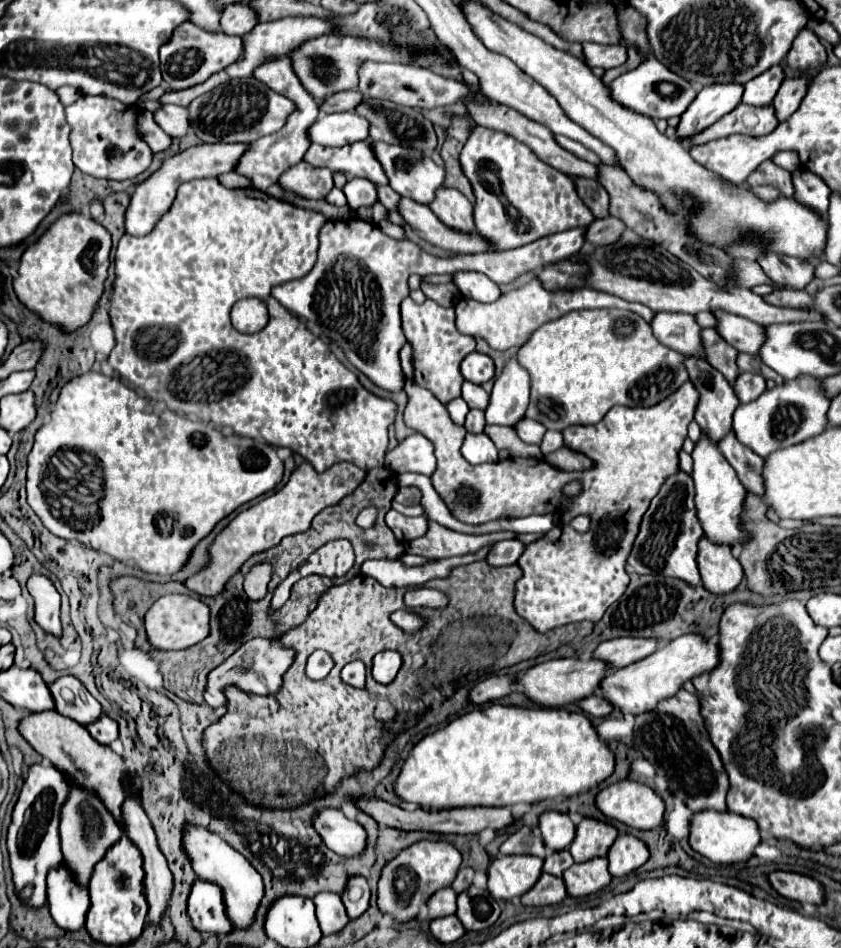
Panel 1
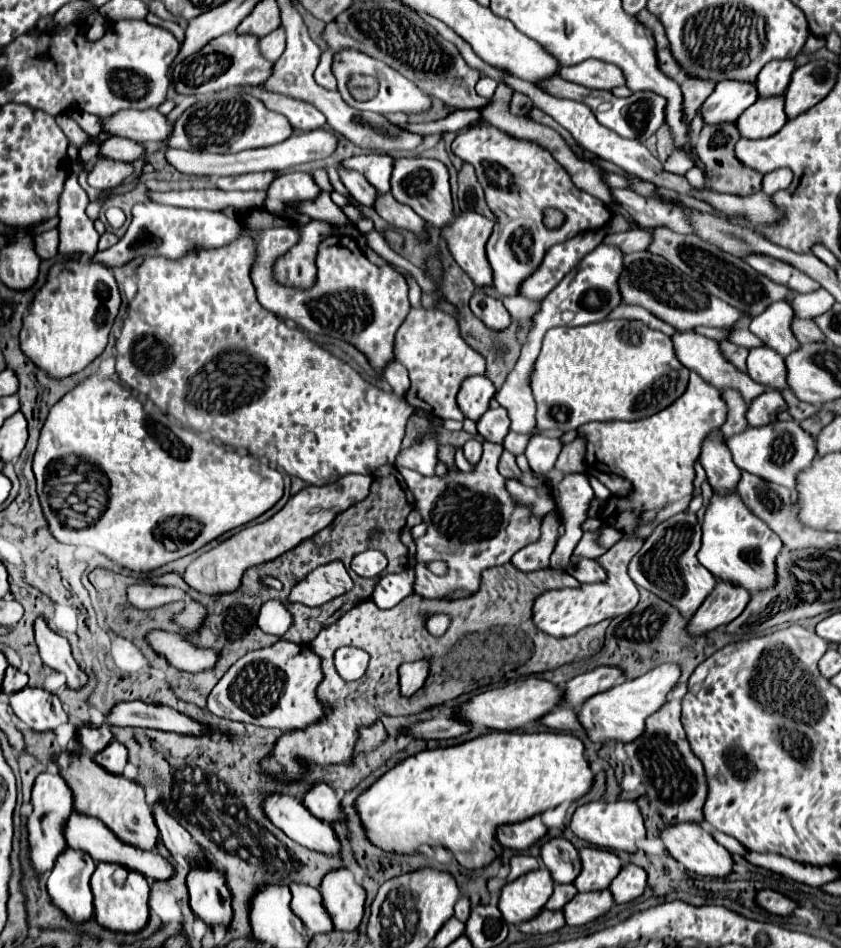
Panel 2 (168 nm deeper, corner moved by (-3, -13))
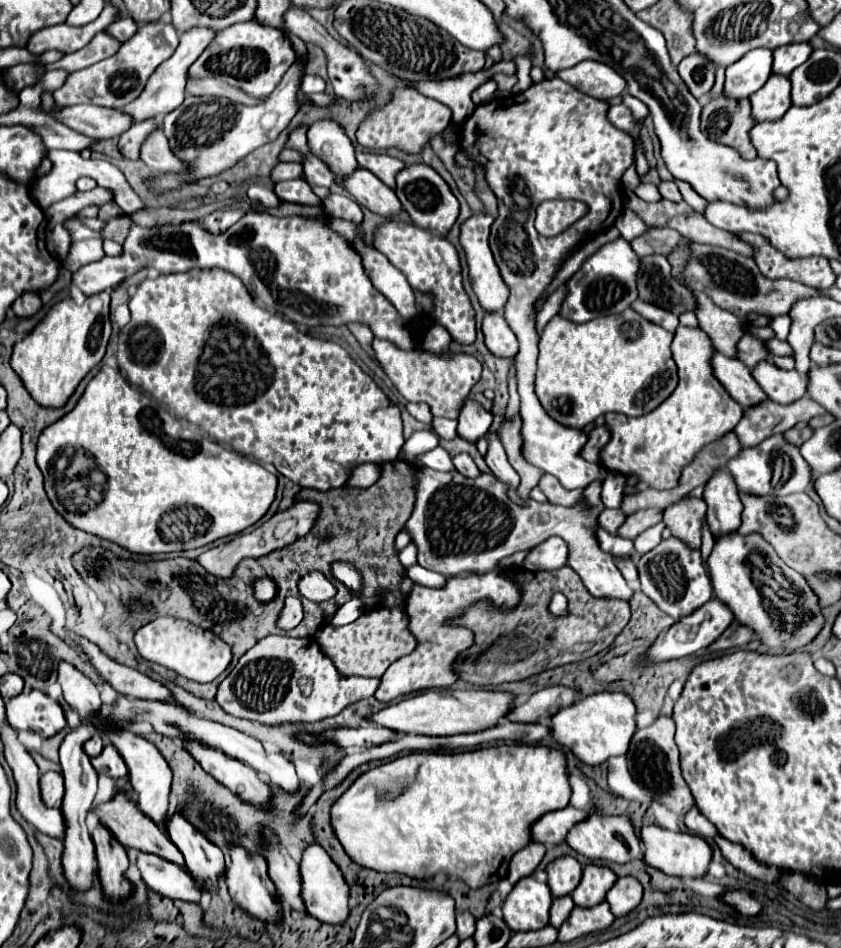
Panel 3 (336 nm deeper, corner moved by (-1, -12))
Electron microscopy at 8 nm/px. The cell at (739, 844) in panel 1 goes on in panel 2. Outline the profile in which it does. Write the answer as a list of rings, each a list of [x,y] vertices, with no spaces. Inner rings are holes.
[[[678,823],[662,829],[666,851],[688,871],[710,877],[726,877],[734,871],[734,859],[710,831],[698,823]]]

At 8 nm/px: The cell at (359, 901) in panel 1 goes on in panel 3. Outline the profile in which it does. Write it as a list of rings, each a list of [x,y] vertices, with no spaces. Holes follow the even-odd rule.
[[[310,844],[300,860],[300,878],[302,878],[302,890],[300,896],[304,900],[304,908],[310,916],[318,918],[326,924],[342,924],[348,918],[348,884],[332,862],[332,858],[324,852],[320,844]]]

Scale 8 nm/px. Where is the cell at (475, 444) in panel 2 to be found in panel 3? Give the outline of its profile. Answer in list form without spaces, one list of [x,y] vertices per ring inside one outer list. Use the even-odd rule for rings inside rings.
[[[458,454],[454,456],[454,466],[456,470],[462,474],[462,476],[468,476],[468,478],[476,478],[480,474],[478,466],[474,464],[474,460],[468,456],[468,454]]]

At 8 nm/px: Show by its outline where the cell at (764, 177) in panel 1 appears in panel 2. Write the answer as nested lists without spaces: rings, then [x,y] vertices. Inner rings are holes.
[[[722,123],[722,125],[704,125],[696,145],[698,145],[698,157],[700,161],[706,165],[706,169],[710,169],[710,179],[708,185],[714,191],[720,193],[734,193],[734,195],[750,195],[762,189],[762,173],[752,171],[752,169],[744,169],[742,163],[738,163],[738,159],[734,157],[734,145],[740,139],[738,129],[734,123]]]

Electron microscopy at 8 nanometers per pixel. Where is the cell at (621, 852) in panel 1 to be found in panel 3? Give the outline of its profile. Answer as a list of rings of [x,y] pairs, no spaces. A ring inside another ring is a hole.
[[[632,876],[618,878],[606,896],[606,902],[610,904],[610,912],[616,918],[626,916],[630,910],[634,910],[640,904],[640,900],[642,900],[642,884]]]

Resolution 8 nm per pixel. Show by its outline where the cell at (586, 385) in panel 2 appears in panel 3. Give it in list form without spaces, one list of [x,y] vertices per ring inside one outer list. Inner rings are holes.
[[[634,310],[622,314],[602,316],[592,322],[576,324],[554,316],[540,336],[540,356],[536,372],[536,394],[544,410],[560,424],[570,428],[584,428],[606,412],[620,412],[626,416],[644,416],[658,408],[676,388],[678,374],[672,360],[672,334],[658,324],[644,320]]]

